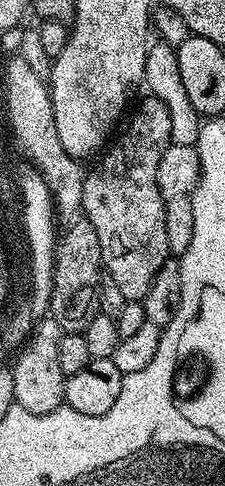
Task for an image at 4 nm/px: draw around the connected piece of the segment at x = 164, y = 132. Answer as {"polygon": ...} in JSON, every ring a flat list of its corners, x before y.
{"polygon":[[145,95,135,105,132,106,133,114,131,109,123,124,116,130,115,136,108,142,107,148,96,158,97,166,86,172,81,200,84,220,89,221,99,234,99,251,104,272,115,279,115,287,123,291,126,301,141,301,145,298,159,267,163,267,170,256,165,222,166,198,161,196,157,176,159,159,163,159,163,151,171,144,171,115,167,115,167,107,163,107,161,100,152,95]]}

